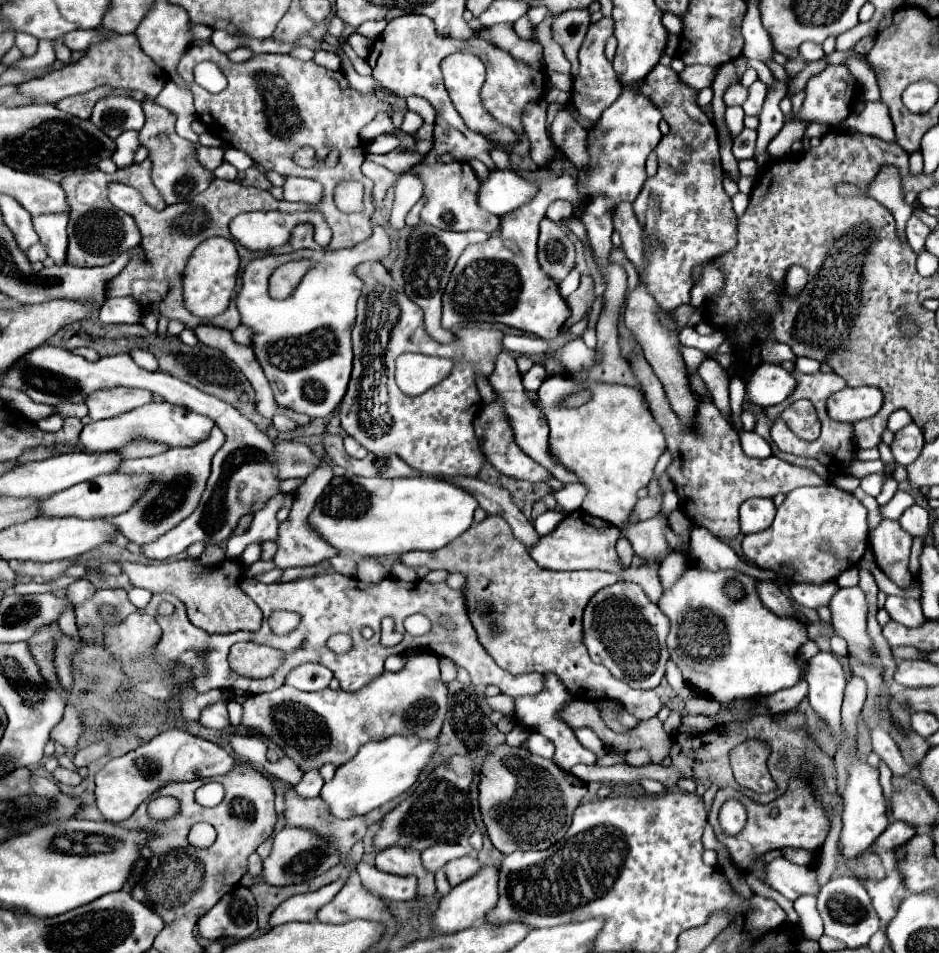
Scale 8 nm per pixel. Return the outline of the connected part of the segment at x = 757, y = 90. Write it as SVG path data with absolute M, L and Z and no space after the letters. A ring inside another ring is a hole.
M756 81L748 88L748 92L748 98L742 108L746 115L758 116L762 109L762 103L764 103L764 97L766 97L766 85L762 81Z

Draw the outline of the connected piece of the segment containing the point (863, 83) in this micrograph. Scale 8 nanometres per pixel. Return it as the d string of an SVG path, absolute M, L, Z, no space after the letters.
M848 57L844 61L844 65L852 71L856 71L854 79L858 81L860 85L860 91L862 91L862 97L866 101L880 101L880 89L878 89L878 83L876 83L876 75L872 71L872 67L868 67L868 63L864 63L864 59L860 57Z

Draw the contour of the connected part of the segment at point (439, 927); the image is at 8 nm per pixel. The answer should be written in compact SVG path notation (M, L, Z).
M482 867L474 877L456 885L446 897L440 899L440 907L434 913L434 931L438 933L456 933L460 929L468 929L474 923L484 921L484 915L492 911L498 903L498 869L496 867Z

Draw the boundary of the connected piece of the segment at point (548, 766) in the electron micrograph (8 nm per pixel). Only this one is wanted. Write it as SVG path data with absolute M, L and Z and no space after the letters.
M506 743L494 747L480 769L478 801L482 821L486 825L492 845L504 855L516 849L548 849L570 827L574 809L586 795L586 783L568 771L556 767L554 761L532 755L524 747L510 747Z

